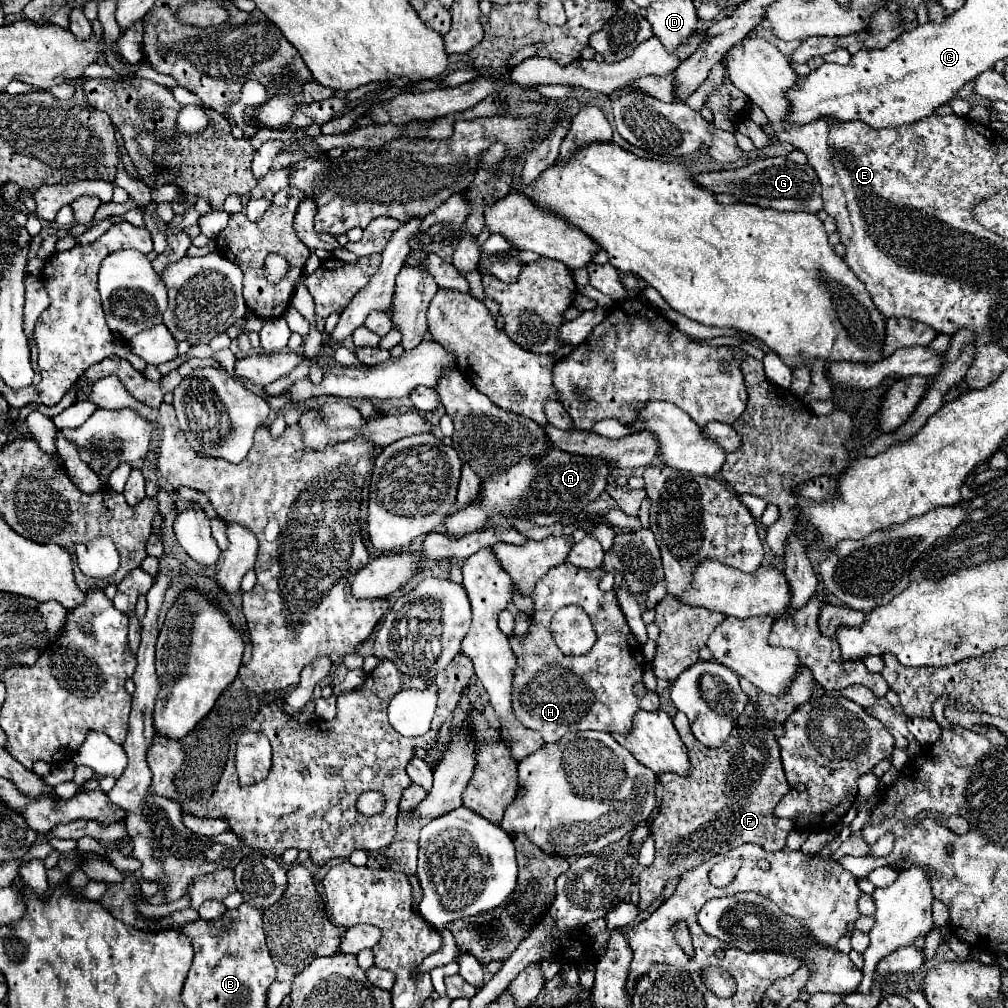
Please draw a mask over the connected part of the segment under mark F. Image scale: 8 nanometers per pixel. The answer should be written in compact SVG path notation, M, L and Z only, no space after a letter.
M801 667L785 693L781 695L769 695L757 689L757 705L749 699L741 717L735 723L735 729L731 737L717 749L701 745L695 735L691 733L689 721L685 714L678 712L673 717L675 729L679 731L681 739L685 741L689 749L689 775L677 775L677 773L665 772L657 775L655 789L657 789L657 807L649 815L649 829L651 837L655 841L655 861L651 867L641 871L639 875L639 909L647 911L653 901L657 901L663 895L663 889L667 881L679 879L685 871L701 865L703 861L709 861L711 857L719 853L727 853L743 843L757 843L767 851L779 851L787 843L787 835L793 831L793 821L789 819L775 819L773 809L783 799L785 793L789 793L789 783L783 775L781 757L779 757L779 743L773 733L773 723L783 723L801 703L805 703L817 681L813 673L805 667Z

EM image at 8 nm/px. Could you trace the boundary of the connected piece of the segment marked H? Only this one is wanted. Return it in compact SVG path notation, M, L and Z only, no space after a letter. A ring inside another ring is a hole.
M569 563L549 569L549 573L537 581L531 595L535 611L527 635L523 639L517 639L515 635L509 637L517 655L513 685L515 715L525 727L539 731L547 743L561 739L569 729L627 733L631 719L639 709L659 709L657 693L645 693L643 697L635 695L635 685L643 681L641 643L631 633L615 591L599 589L603 575L603 567L589 571ZM565 605L581 605L585 613L589 613L597 633L595 645L581 657L563 655L549 631L553 613Z

